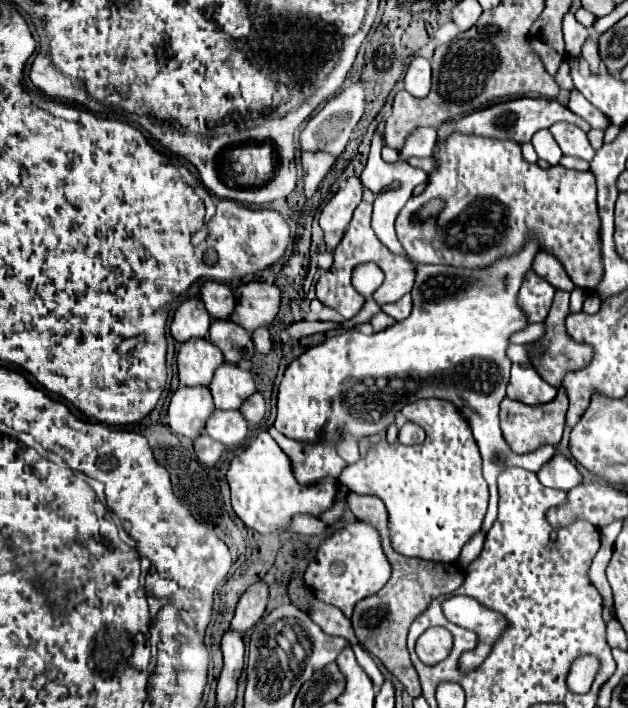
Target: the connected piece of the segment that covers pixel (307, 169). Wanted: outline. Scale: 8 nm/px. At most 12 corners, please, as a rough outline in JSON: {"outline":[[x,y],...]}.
{"outline":[[304,152],[304,196],[310,198],[324,180],[334,156]]}

